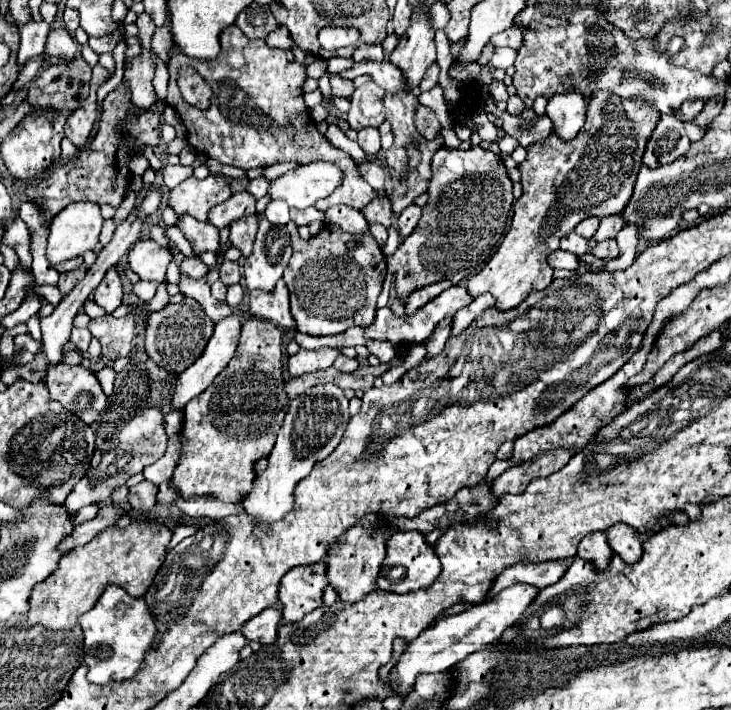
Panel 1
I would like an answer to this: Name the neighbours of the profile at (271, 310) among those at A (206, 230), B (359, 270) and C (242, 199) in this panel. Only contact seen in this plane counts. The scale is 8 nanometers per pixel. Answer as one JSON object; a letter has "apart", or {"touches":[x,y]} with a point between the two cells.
{"A":"apart","B":{"touches":[289,303]},"C":"apart"}

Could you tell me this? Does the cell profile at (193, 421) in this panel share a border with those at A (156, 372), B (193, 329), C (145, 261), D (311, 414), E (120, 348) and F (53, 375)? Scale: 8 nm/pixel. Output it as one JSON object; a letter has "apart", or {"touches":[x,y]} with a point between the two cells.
{"A":"apart","B":"apart","C":"apart","D":{"touches":[279,428]},"E":"apart","F":"apart"}

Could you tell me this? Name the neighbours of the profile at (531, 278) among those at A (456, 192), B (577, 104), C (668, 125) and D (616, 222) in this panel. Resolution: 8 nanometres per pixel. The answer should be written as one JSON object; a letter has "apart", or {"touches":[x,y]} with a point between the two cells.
{"A":{"touches":[499,245]},"B":{"touches":[579,129]},"C":{"touches":[649,139]},"D":{"touches":[610,214]}}

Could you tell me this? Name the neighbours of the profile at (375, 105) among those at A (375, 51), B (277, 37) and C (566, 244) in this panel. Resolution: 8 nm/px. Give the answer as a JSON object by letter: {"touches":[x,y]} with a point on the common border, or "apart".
{"A":"apart","B":"apart","C":"apart"}

